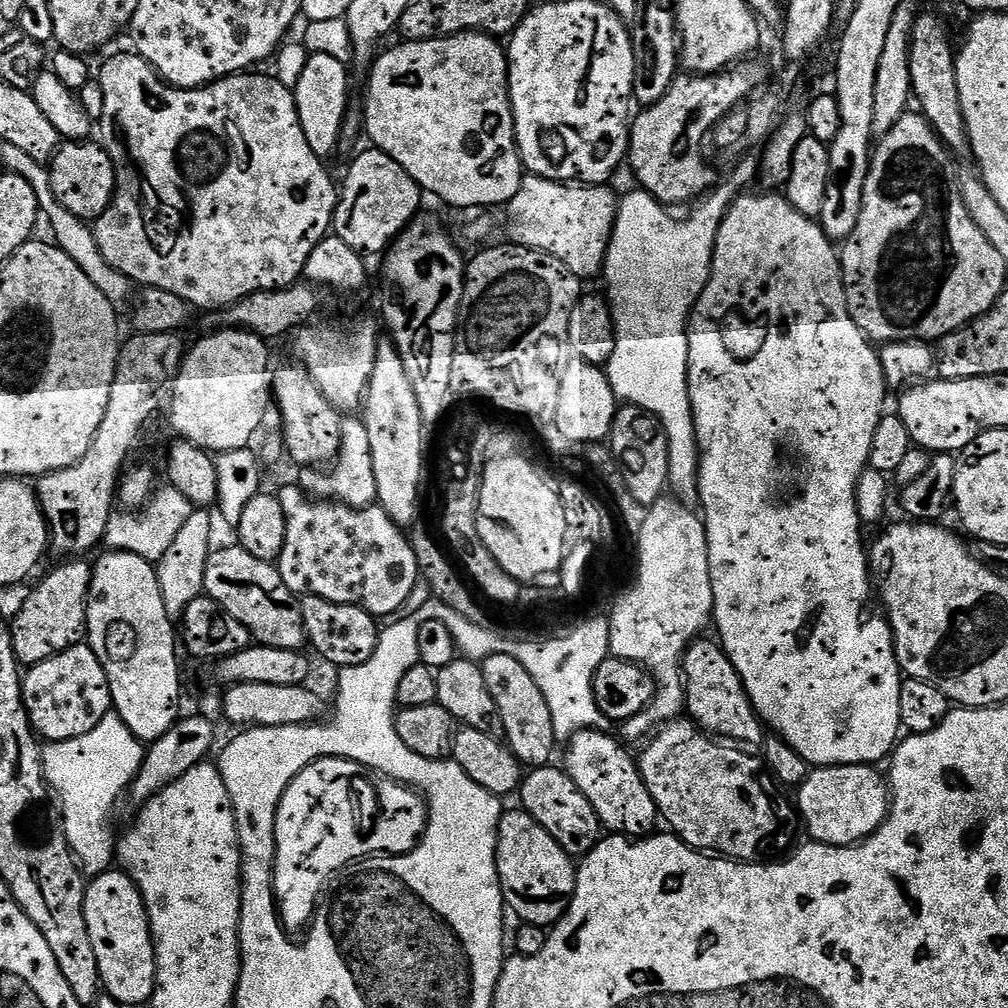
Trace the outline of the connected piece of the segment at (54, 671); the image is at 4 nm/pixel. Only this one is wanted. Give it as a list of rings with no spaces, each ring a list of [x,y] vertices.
[[[78,643],[46,662],[31,665],[22,679],[28,721],[45,741],[69,740],[90,734],[107,712],[113,711],[110,682],[104,664],[87,643]]]

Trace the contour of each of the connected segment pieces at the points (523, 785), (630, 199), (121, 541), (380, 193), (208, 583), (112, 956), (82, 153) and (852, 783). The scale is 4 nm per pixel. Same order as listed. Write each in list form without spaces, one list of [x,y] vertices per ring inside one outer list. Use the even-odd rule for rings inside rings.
[[[545,766],[531,769],[521,779],[518,789],[519,807],[528,812],[530,818],[534,818],[534,822],[538,822],[538,826],[542,826],[542,830],[546,830],[546,834],[550,834],[550,838],[554,838],[554,842],[558,842],[558,846],[562,846],[562,850],[566,850],[569,856],[582,858],[602,839],[602,825],[598,814],[594,814],[594,806],[590,806],[590,802],[586,799],[586,794],[582,794],[582,790],[578,790],[578,786],[574,786],[574,782],[563,767],[552,767]]]
[[[643,190],[628,192],[619,201],[616,210],[616,225],[612,231],[612,241],[608,247],[608,253],[604,259],[604,270],[602,280],[608,283],[606,299],[612,306],[612,321],[616,327],[616,341],[614,342],[614,354],[609,358],[606,365],[608,381],[612,384],[612,389],[617,401],[624,404],[633,404],[642,410],[646,410],[651,416],[656,416],[666,430],[668,439],[668,449],[670,450],[670,466],[668,467],[668,483],[670,492],[675,499],[687,508],[695,509],[700,503],[700,491],[698,490],[698,474],[700,473],[700,449],[696,446],[696,428],[692,424],[692,407],[690,406],[690,394],[688,393],[688,322],[692,315],[692,308],[696,300],[702,294],[702,290],[708,281],[708,275],[712,272],[712,255],[716,249],[716,235],[720,229],[720,220],[695,220],[688,216],[685,220],[675,220],[671,216],[669,209],[661,204],[659,200]]]
[[[171,486],[162,488],[139,510],[113,511],[110,522],[106,522],[106,534],[103,538],[103,543],[108,544],[109,549],[133,552],[142,559],[153,562],[159,562],[162,554],[166,554],[166,546],[174,543],[178,530],[182,530],[182,525],[186,522],[186,518],[190,518],[194,506],[186,498],[186,494],[182,494],[176,488]]]
[[[375,146],[369,149],[349,166],[344,184],[342,180],[338,188],[336,214],[332,217],[334,235],[361,254],[383,253],[421,211],[420,185],[394,162],[394,158]]]
[[[239,546],[213,551],[206,566],[204,592],[242,622],[259,643],[297,650],[305,647],[304,619],[298,607],[298,597],[288,589],[286,582],[282,582],[275,563],[262,562]]]
[[[109,870],[91,877],[84,889],[84,913],[86,926],[90,930],[90,942],[94,945],[94,958],[98,958],[103,991],[113,996],[121,1006],[147,1005],[152,991],[156,989],[156,947],[152,941],[152,928],[148,924],[148,911],[136,883],[122,870]]]
[[[70,140],[61,143],[56,149],[56,155],[50,161],[48,173],[50,174],[50,186],[54,186],[54,198],[70,210],[70,214],[78,214],[78,218],[92,222],[97,216],[104,213],[112,205],[112,198],[116,195],[116,167],[110,158],[110,154],[99,143],[81,142]]]
[[[835,764],[833,768],[809,771],[798,789],[798,816],[815,843],[858,844],[880,829],[880,823],[888,817],[890,788],[876,771],[870,764]]]

